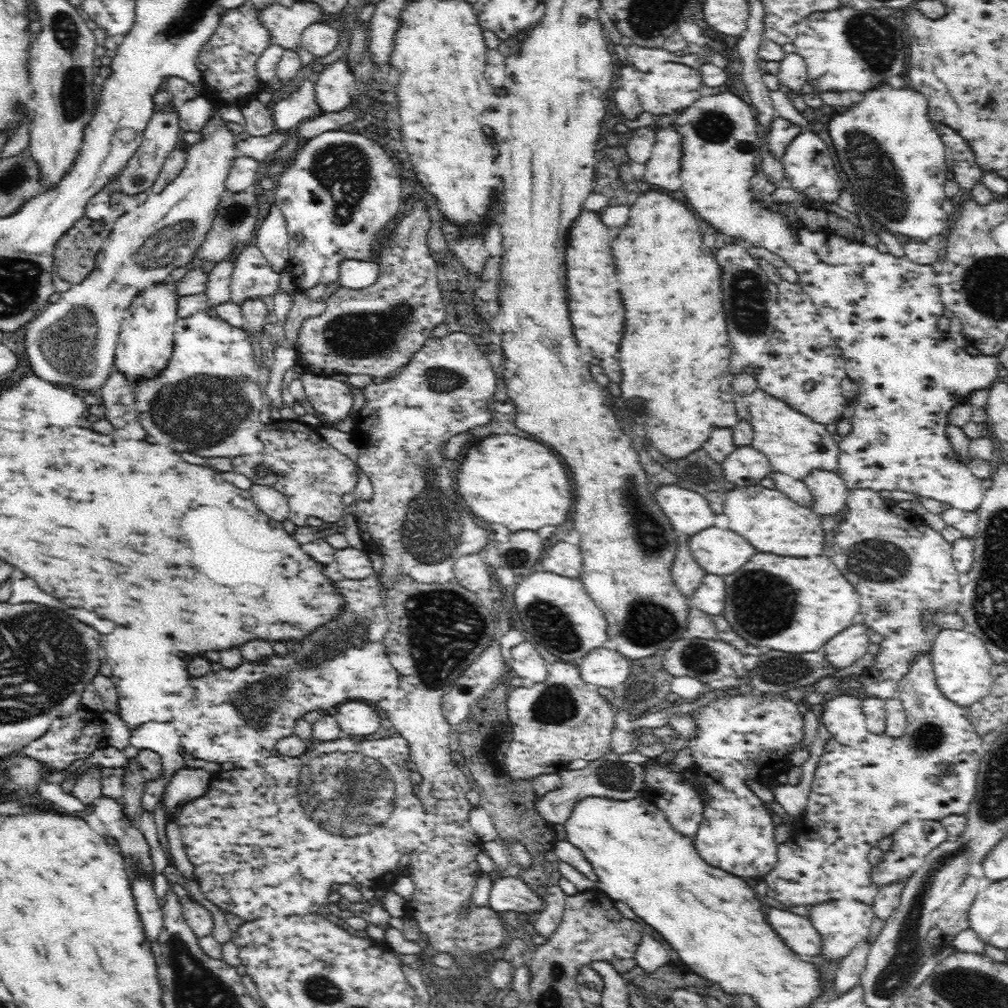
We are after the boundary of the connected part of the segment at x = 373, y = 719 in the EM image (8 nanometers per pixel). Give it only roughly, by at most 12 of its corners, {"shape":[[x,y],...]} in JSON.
{"shape":[[370,703],[329,708],[344,733],[376,732],[383,714]]}

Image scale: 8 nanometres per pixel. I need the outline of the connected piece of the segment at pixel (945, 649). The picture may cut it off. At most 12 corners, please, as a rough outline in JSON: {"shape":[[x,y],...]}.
{"shape":[[940,630],[929,654],[940,694],[970,706],[993,687],[982,640]]}

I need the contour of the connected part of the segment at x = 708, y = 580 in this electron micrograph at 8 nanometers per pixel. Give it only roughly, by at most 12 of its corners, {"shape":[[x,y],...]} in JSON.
{"shape":[[706,573],[690,607],[723,616],[725,582]]}

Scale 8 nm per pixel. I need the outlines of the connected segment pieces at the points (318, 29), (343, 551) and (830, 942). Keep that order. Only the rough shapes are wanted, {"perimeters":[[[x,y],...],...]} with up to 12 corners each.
{"perimeters":[[[320,22],[307,26],[301,36],[306,52],[330,54],[340,36]],[[346,547],[334,554],[338,575],[356,580],[375,574],[364,550]],[[847,899],[810,905],[818,958],[842,958],[872,936],[871,905]]]}

